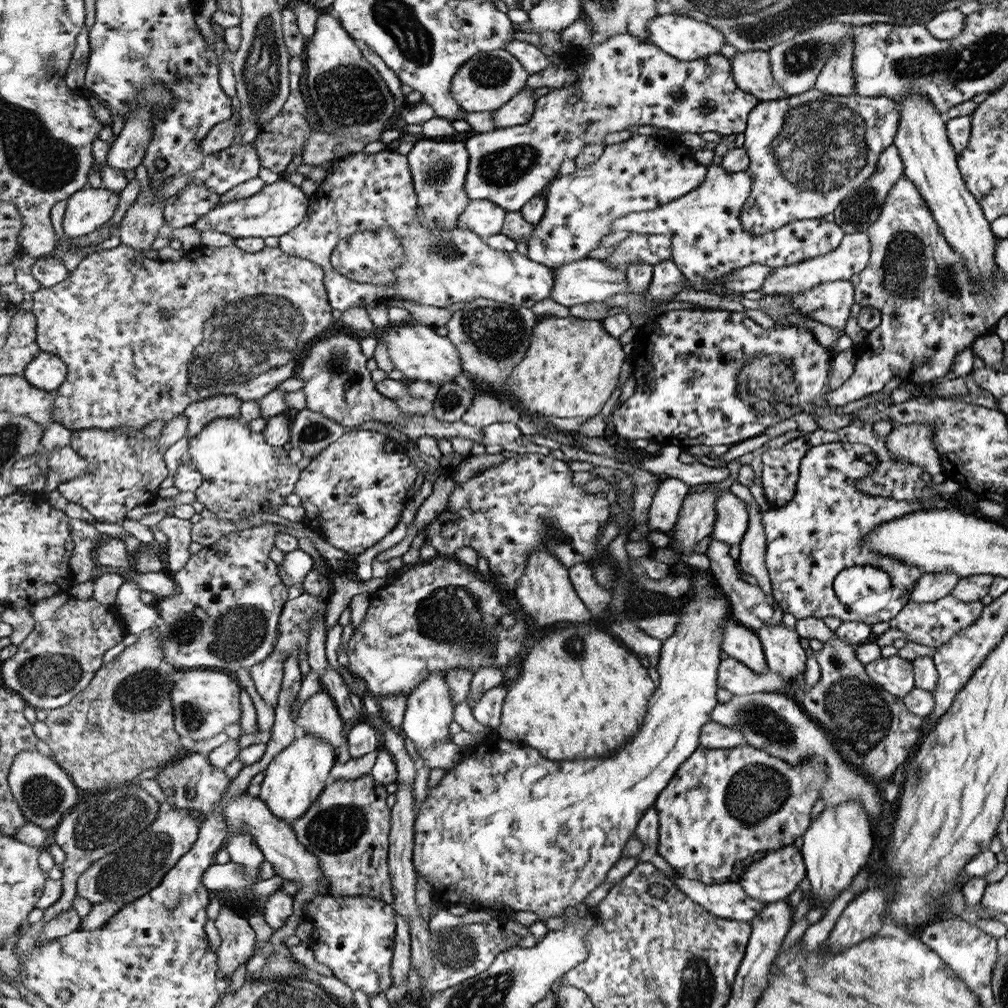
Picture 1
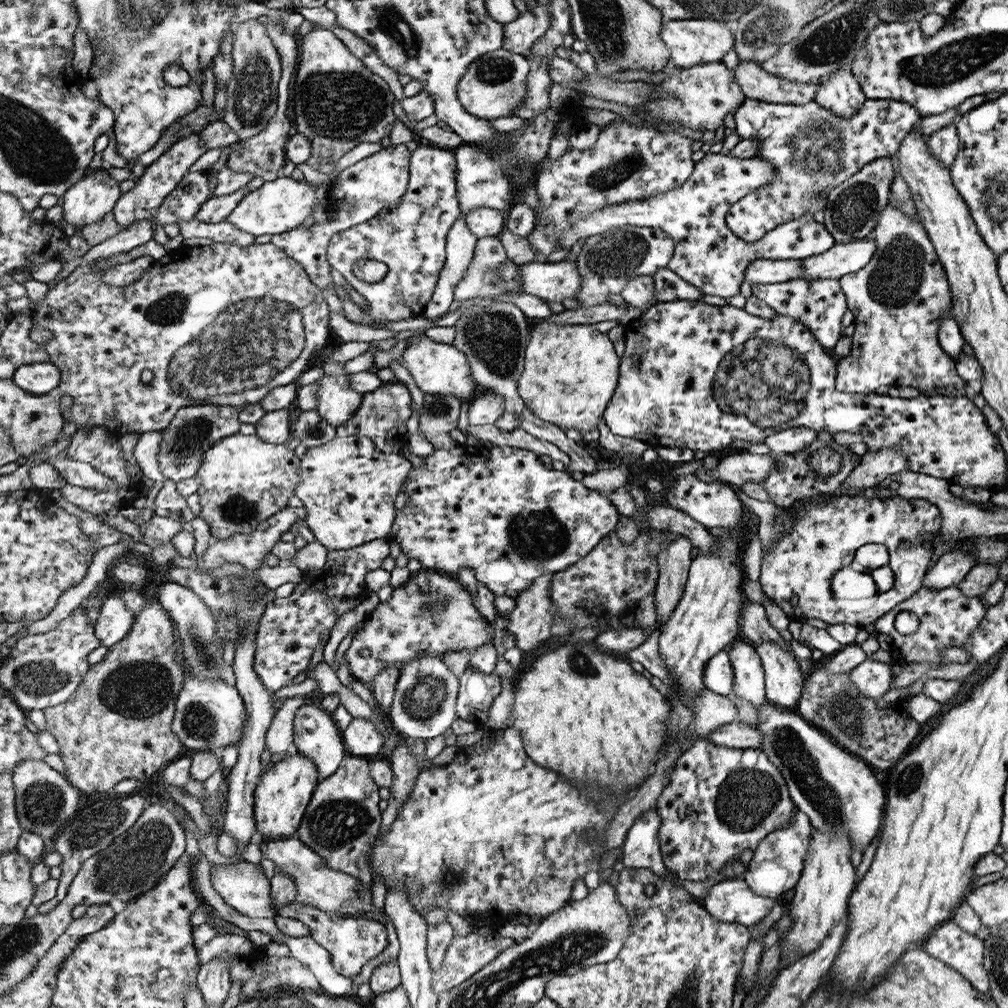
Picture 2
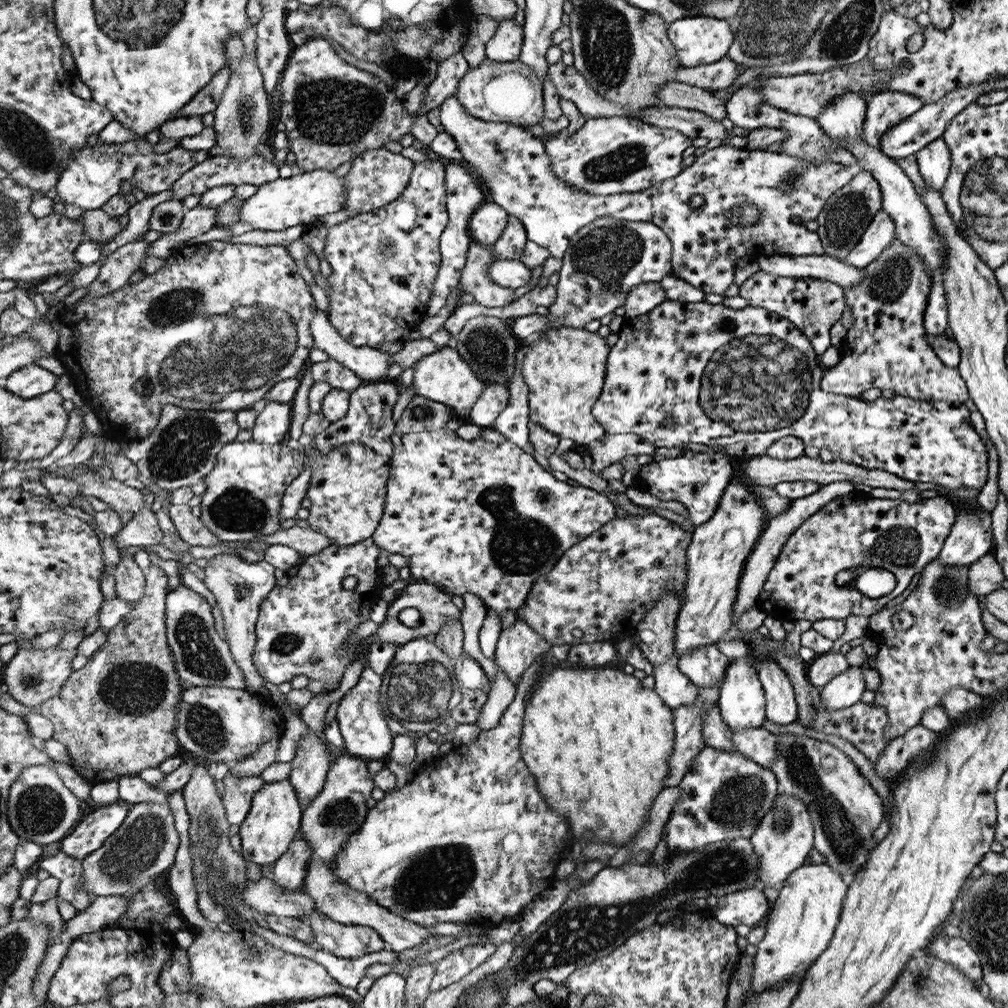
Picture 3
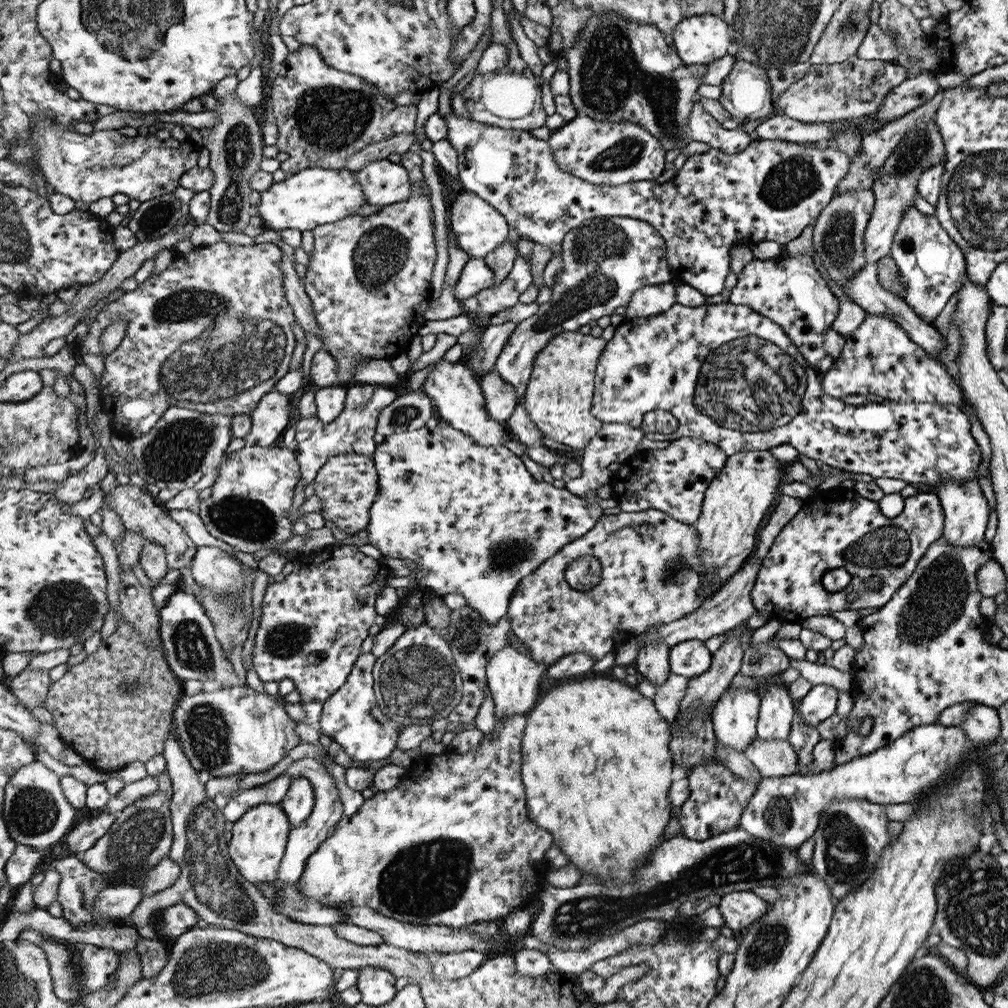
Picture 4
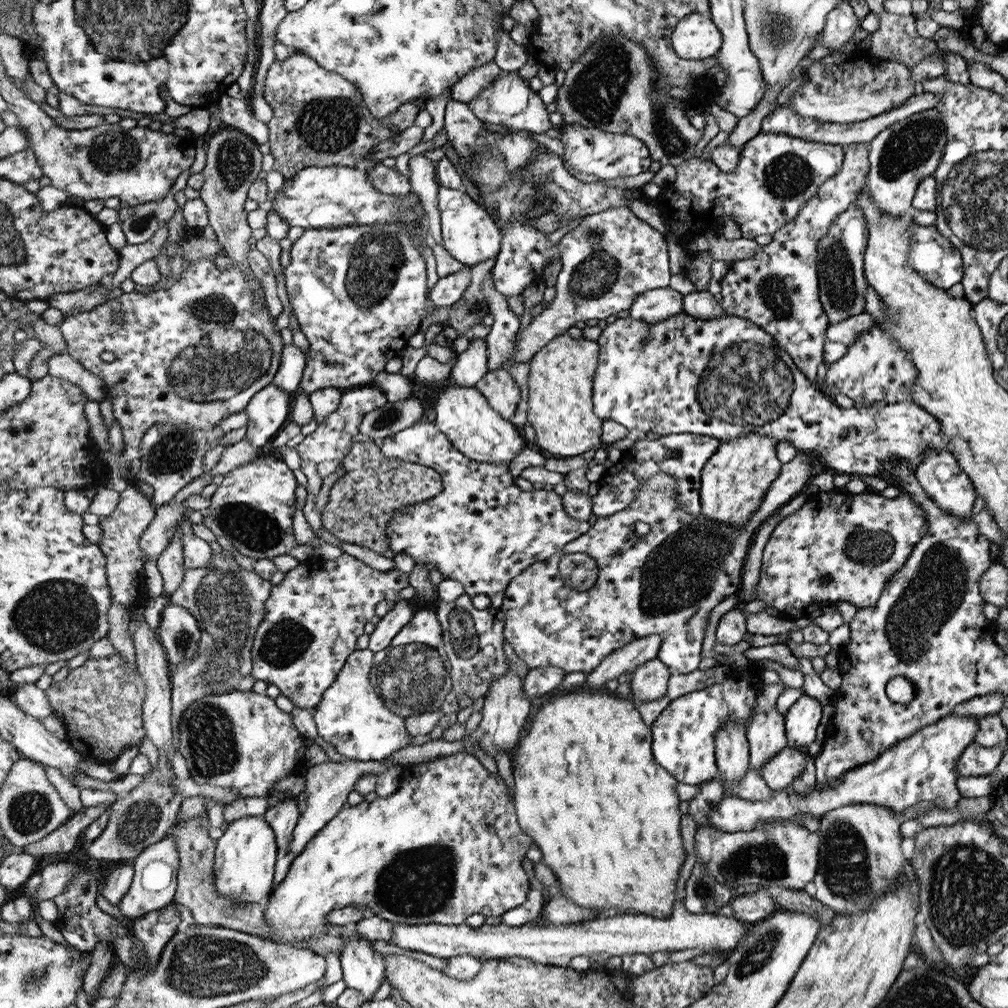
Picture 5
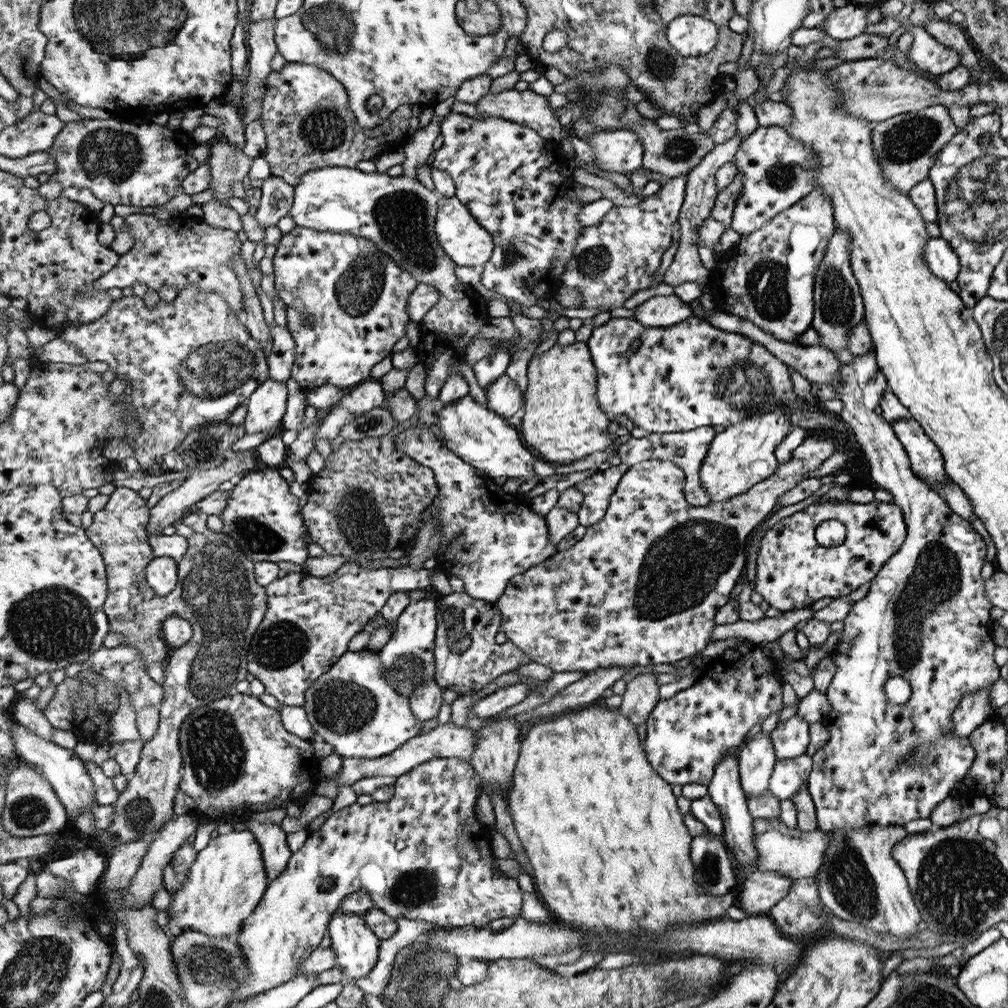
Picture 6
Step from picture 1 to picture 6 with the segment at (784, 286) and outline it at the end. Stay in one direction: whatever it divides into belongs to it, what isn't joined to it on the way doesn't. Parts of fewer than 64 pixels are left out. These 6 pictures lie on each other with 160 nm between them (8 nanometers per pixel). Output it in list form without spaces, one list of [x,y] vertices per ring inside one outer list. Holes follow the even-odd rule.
[[[935,105],[922,111],[894,116],[873,125],[875,155],[883,167],[884,176],[905,195],[919,182],[929,178],[930,167],[942,148],[959,131],[949,114],[949,108]]]

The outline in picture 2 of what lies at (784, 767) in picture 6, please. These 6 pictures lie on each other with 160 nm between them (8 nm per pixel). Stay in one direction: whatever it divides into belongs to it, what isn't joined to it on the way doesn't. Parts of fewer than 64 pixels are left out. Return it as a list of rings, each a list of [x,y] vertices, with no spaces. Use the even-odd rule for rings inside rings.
[[[737,720],[731,724],[712,731],[708,740],[715,745],[724,745],[728,748],[748,749],[763,747],[763,734],[750,725],[743,724]]]

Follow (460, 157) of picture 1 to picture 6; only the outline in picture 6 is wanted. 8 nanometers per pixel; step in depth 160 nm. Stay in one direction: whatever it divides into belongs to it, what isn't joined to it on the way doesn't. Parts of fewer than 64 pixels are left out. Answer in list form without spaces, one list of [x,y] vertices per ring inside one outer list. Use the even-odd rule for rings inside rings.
[[[296,225],[288,234],[282,235],[280,243],[276,246],[276,254],[272,259],[274,272],[275,272],[275,289],[278,297],[282,299],[286,304],[286,320],[287,329],[292,332],[295,339],[295,366],[292,367],[291,376],[300,385],[306,388],[306,390],[316,387],[322,387],[325,384],[334,385],[345,391],[356,387],[360,383],[364,383],[366,380],[370,380],[370,370],[374,364],[378,364],[383,358],[391,356],[390,352],[392,347],[398,340],[405,336],[406,324],[411,320],[410,311],[410,296],[418,287],[418,280],[411,275],[400,264],[396,264],[392,257],[380,253],[380,249],[376,249],[367,238],[363,236],[354,236],[344,233],[335,232],[320,232],[313,228],[304,228]],[[302,316],[311,316],[311,325],[304,328],[302,324]]]

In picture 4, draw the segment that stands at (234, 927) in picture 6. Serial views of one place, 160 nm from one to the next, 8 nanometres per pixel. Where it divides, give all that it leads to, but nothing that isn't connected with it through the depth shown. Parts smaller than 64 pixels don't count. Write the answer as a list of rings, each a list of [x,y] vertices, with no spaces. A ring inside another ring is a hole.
[[[259,804],[245,812],[237,820],[232,831],[232,838],[228,845],[228,854],[237,867],[238,877],[244,877],[248,882],[257,885],[259,882],[273,884],[278,878],[279,864],[285,855],[291,824],[281,804]]]

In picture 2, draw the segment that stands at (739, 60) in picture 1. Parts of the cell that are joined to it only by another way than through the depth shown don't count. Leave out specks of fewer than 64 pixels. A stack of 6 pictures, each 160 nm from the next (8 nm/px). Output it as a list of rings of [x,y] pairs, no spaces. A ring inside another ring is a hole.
[[[755,60],[740,61],[734,72],[736,84],[743,89],[746,98],[770,101],[776,105],[804,105],[812,102],[820,85],[820,81],[800,84],[774,76]]]

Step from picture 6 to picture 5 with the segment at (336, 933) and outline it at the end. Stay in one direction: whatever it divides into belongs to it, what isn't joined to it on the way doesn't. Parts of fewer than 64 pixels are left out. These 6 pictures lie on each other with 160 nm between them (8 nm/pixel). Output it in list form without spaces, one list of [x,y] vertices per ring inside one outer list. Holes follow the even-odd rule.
[[[345,938],[343,955],[340,956],[343,982],[348,988],[364,994],[364,1000],[372,1000],[378,987],[387,981],[386,958],[370,946],[366,938]]]

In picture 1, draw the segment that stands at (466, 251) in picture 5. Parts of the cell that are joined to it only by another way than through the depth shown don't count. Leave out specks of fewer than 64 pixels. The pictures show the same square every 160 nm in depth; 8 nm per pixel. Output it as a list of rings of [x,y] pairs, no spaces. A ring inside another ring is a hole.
[[[471,199],[466,210],[459,216],[460,225],[486,240],[502,232],[507,211],[492,200]]]

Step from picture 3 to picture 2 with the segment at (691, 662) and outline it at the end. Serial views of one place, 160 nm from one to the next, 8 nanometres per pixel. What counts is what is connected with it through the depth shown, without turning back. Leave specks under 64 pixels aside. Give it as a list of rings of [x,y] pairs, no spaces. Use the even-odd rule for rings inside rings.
[[[720,651],[714,656],[704,670],[706,690],[730,696],[735,683],[735,669],[732,668],[729,653]]]

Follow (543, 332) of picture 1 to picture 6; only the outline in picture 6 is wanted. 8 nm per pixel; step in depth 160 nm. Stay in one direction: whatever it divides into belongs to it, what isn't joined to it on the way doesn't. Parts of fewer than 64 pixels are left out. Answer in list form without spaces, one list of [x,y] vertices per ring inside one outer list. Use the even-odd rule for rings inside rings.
[[[575,341],[565,347],[555,344],[548,351],[533,356],[527,368],[527,389],[524,399],[524,417],[522,428],[524,440],[528,447],[540,452],[540,459],[553,465],[570,465],[584,459],[592,453],[606,451],[612,444],[612,436],[608,432],[608,418],[600,408],[597,391],[597,372],[589,345]]]

